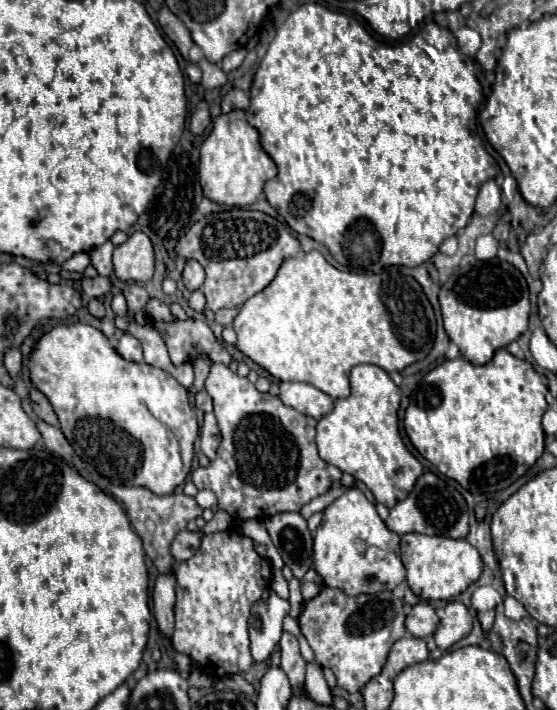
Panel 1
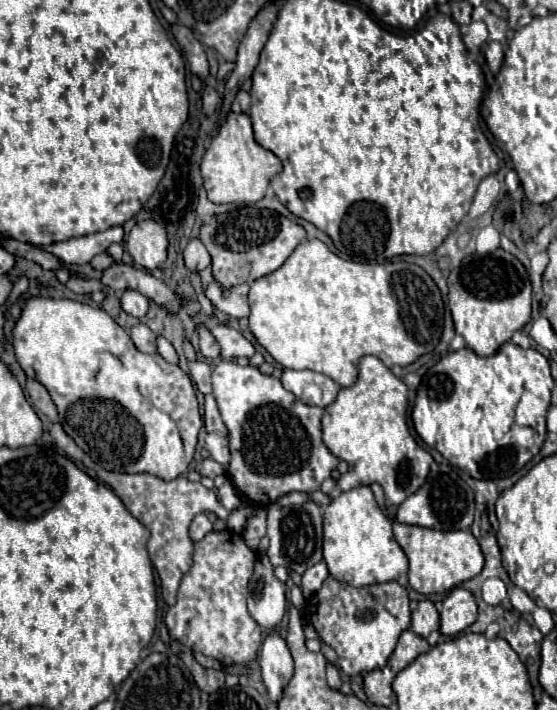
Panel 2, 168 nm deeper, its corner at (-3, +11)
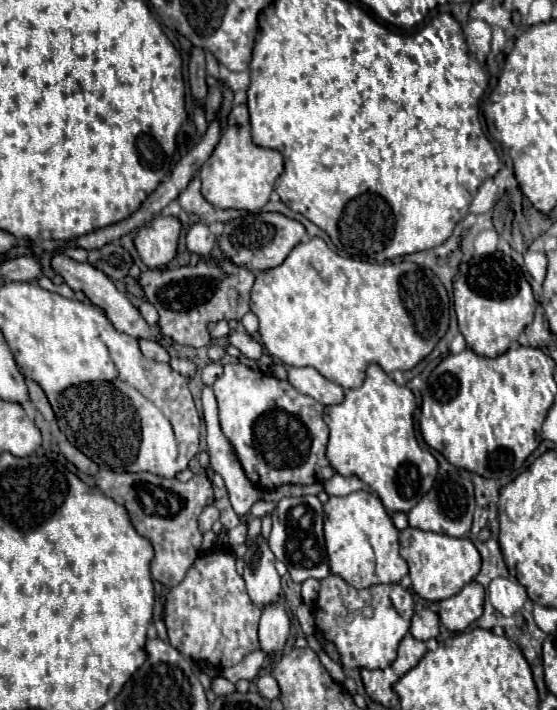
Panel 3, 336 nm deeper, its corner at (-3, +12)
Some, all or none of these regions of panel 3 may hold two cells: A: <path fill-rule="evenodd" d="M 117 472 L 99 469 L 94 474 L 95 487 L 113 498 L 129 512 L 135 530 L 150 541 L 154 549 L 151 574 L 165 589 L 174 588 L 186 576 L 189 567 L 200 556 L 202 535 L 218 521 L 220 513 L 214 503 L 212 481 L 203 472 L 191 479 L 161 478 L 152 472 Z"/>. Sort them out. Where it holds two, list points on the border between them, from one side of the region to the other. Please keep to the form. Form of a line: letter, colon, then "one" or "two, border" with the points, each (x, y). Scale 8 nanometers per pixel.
A: two, border (212, 505), (208, 504), (197, 516), (197, 528), (202, 534)

